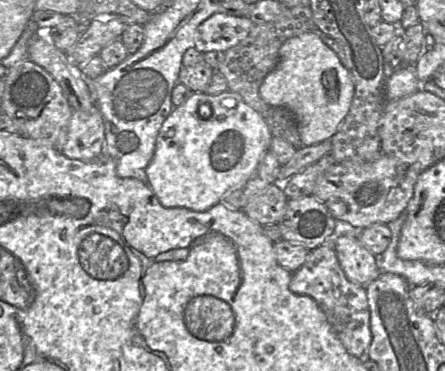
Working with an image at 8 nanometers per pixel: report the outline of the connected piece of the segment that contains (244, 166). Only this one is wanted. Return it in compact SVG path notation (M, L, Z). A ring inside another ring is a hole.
M226 90L219 94L193 92L163 122L155 143L154 155L146 167L147 184L155 193L163 207L184 207L189 210L203 212L222 202L231 191L245 185L256 171L265 152L270 150L272 134L263 117L246 104L235 92ZM208 103L212 114L209 118L201 118L198 107Z

